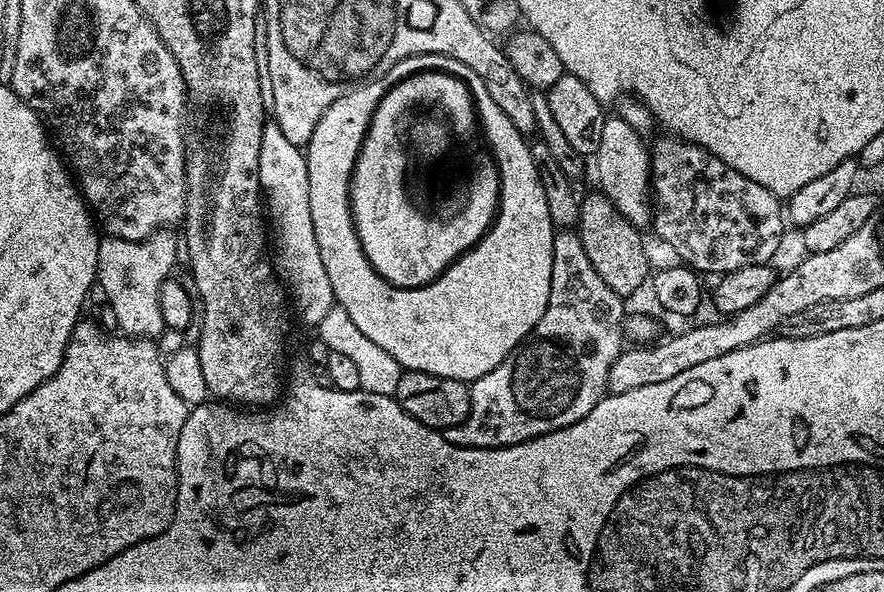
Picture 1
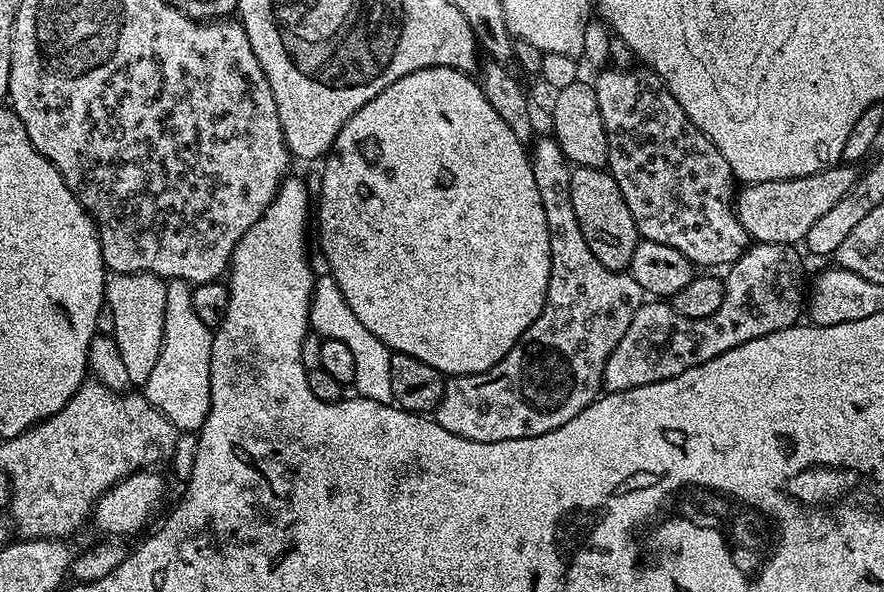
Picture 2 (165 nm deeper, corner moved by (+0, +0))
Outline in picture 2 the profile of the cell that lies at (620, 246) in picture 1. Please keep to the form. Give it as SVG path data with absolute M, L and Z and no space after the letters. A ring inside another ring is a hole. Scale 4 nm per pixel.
M573 167L570 202L574 206L574 218L578 218L582 238L586 238L586 246L590 246L590 254L594 254L594 258L598 258L598 262L611 272L631 269L634 250L642 237L634 222L634 214L630 214L630 206L626 206L626 198L622 198L622 190L618 190L618 182L614 182L610 173L604 168Z

